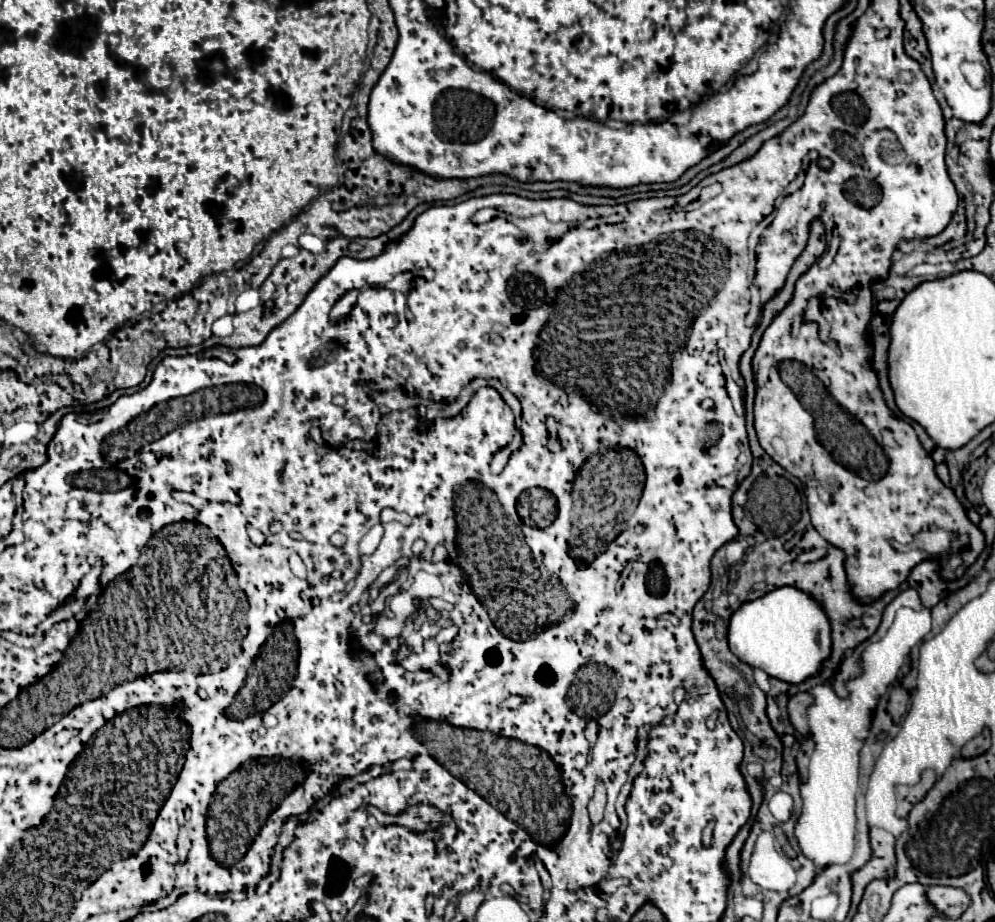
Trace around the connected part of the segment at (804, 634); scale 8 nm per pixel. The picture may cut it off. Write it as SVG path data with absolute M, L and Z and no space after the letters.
M783 586L767 596L743 604L729 622L729 648L745 664L767 672L767 676L801 684L819 674L823 662L831 656L831 626L823 608L797 588Z

